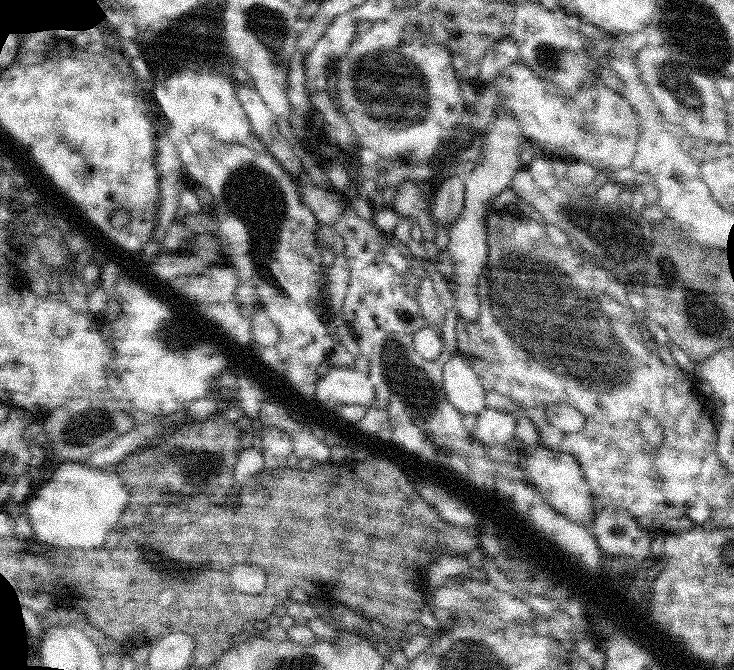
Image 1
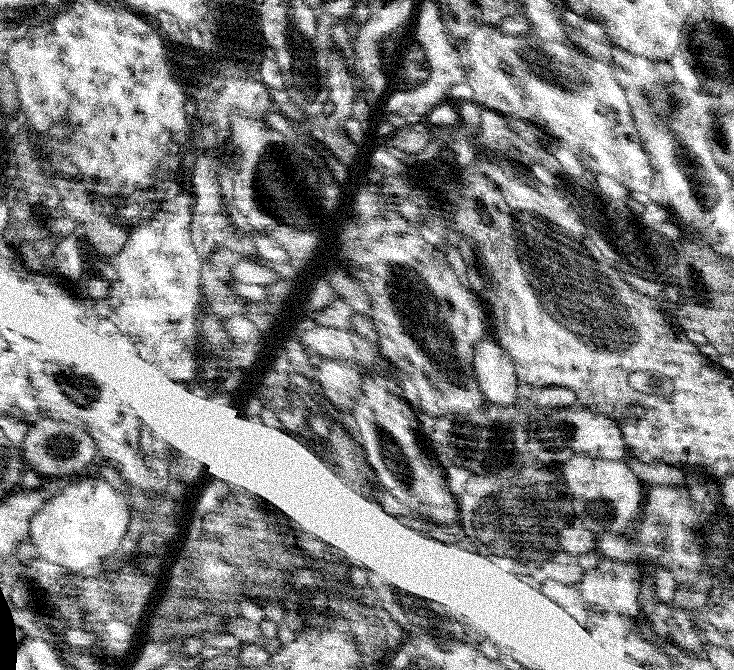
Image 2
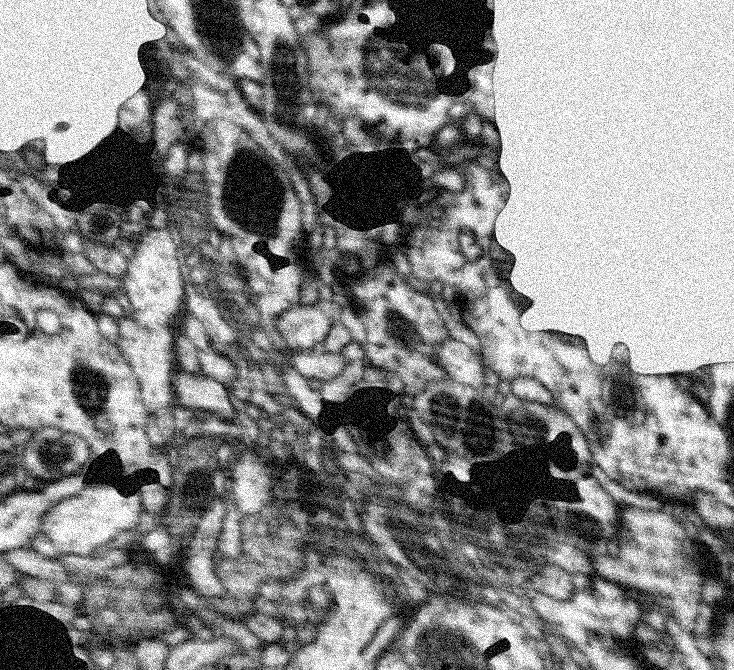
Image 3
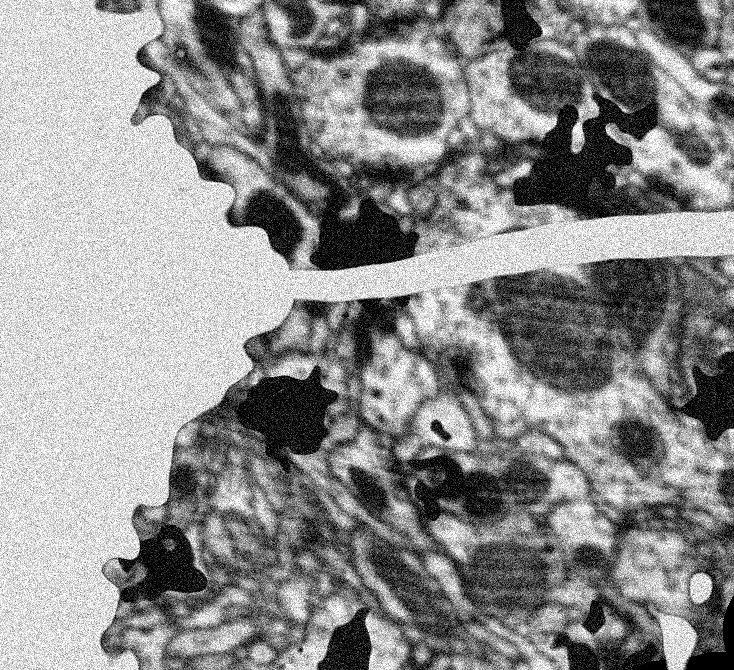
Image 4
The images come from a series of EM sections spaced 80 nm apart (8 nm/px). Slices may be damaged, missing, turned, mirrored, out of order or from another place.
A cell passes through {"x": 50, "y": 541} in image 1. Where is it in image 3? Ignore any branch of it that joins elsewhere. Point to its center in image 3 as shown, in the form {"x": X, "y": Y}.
{"x": 96, "y": 515}

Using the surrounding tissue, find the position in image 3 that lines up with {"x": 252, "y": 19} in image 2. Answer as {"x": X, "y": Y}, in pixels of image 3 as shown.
{"x": 229, "y": 14}

